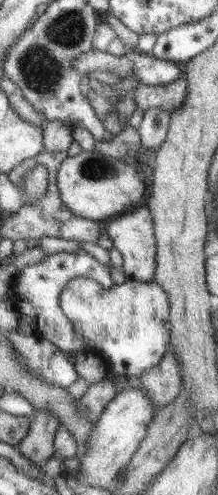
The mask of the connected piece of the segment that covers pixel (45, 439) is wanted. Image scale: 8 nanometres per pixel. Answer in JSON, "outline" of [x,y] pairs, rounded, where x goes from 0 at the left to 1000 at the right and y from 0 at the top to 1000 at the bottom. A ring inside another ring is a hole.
{"outline":[[[161,830],[133,844],[138,865],[83,901],[119,927],[188,941],[202,931],[252,921],[243,891],[275,853],[225,830]]]}

